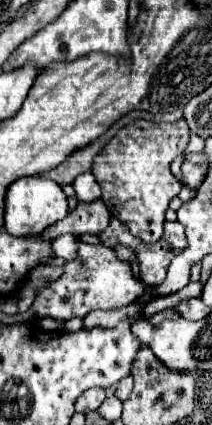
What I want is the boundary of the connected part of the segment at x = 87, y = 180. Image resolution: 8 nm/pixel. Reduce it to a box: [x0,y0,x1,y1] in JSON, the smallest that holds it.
[72,173,102,203]

